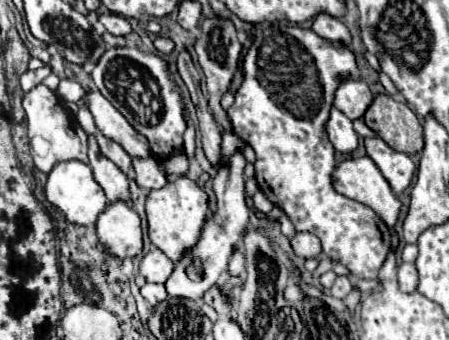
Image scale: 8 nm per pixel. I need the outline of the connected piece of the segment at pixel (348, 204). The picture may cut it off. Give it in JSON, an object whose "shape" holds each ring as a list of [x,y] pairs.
{"shape":[[[263,23],[257,25],[257,33],[251,49],[243,59],[245,81],[235,93],[235,103],[227,109],[233,133],[253,147],[255,159],[255,181],[265,197],[287,213],[297,231],[309,231],[319,237],[323,253],[333,261],[345,265],[357,279],[377,279],[379,269],[391,251],[389,227],[381,217],[359,201],[347,199],[333,191],[331,171],[335,167],[335,149],[327,139],[325,123],[333,105],[333,93],[345,79],[359,77],[355,55],[339,41],[327,41],[313,29],[303,29],[291,23]]]}

